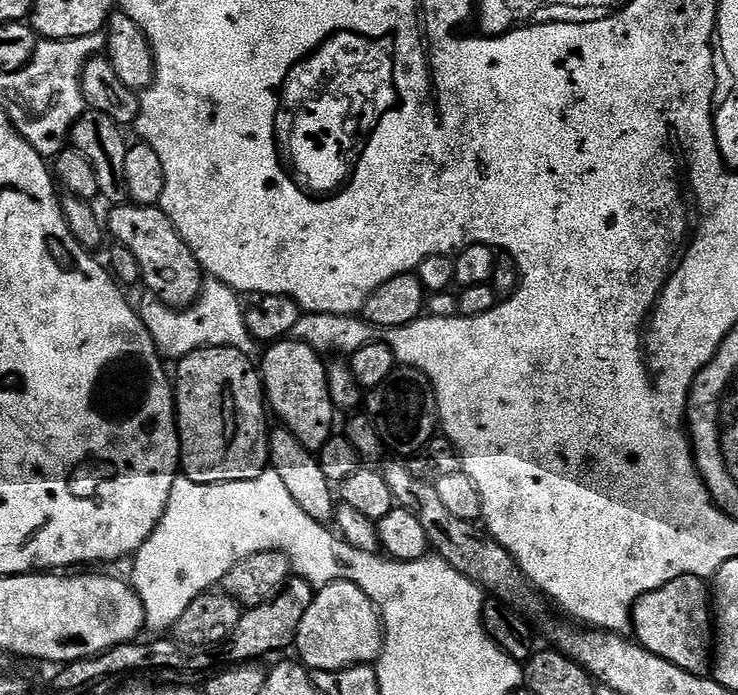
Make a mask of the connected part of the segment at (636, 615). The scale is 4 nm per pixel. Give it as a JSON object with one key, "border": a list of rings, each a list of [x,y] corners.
{"border":[[[683,576],[664,588],[646,594],[632,605],[631,631],[638,643],[658,658],[695,676],[705,675],[714,660],[714,608],[710,603],[709,585],[707,588],[704,584],[707,583],[699,576]]]}

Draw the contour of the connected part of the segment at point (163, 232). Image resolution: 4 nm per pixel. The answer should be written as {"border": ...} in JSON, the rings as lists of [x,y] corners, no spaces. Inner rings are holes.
{"border":[[[131,202],[113,207],[111,211],[106,216],[107,231],[115,243],[126,246],[126,250],[138,258],[138,266],[142,266],[143,287],[148,287],[151,295],[169,307],[190,307],[204,289],[206,273],[194,258],[190,246],[182,242],[168,215],[159,206]]]}

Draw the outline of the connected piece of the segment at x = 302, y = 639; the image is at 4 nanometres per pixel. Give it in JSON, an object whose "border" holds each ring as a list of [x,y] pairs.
{"border":[[[339,580],[319,589],[310,602],[310,610],[306,610],[306,618],[302,618],[302,626],[298,626],[298,634],[294,645],[300,651],[299,659],[305,668],[321,672],[337,672],[343,668],[353,668],[356,664],[375,665],[380,659],[380,651],[384,649],[384,625],[380,612],[354,582]]]}

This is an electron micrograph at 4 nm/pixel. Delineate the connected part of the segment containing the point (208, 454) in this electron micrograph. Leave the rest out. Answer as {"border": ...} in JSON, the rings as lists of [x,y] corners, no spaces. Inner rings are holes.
{"border":[[[200,348],[175,365],[180,466],[190,482],[229,484],[253,480],[269,467],[270,423],[264,417],[264,381],[257,365],[248,360],[251,359],[237,348]]]}

